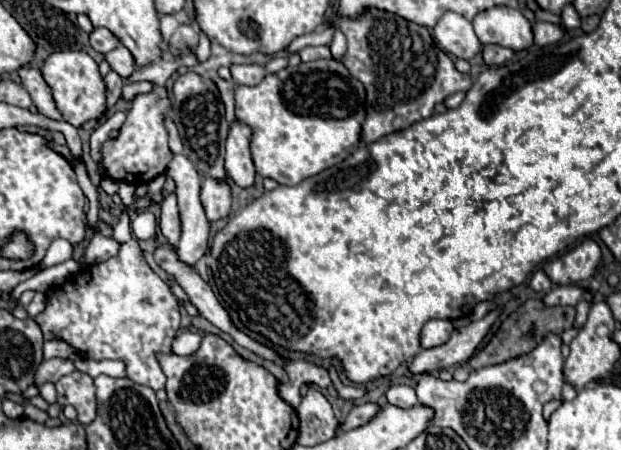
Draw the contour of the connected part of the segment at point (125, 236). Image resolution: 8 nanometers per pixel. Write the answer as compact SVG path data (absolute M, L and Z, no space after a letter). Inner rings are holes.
M125 214L115 226L115 240L121 242L117 256L87 266L47 298L47 308L35 320L45 340L63 338L91 360L121 360L127 364L127 378L153 390L165 388L165 374L157 354L169 354L179 330L179 302L141 256L131 236L130 218Z

